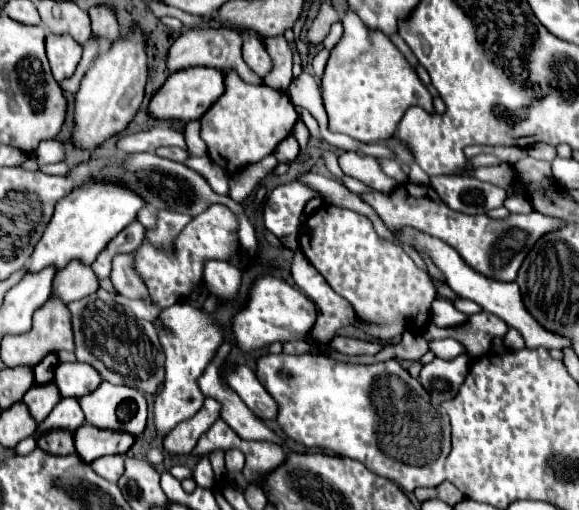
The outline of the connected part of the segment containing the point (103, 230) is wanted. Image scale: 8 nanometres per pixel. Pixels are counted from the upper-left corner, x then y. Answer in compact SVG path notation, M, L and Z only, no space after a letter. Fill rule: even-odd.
M89 182L87 186L75 188L55 206L55 214L27 262L27 274L39 272L47 266L61 270L71 260L79 260L87 266L93 264L93 260L107 246L107 242L115 238L117 232L121 232L125 226L129 226L143 206L145 200L141 196L119 184Z

